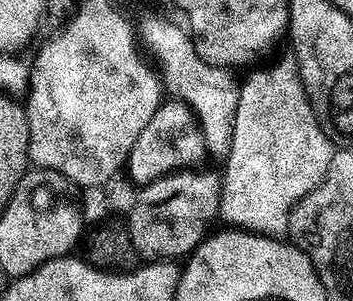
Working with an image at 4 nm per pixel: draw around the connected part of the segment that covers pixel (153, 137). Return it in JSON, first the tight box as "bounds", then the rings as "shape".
{"bounds":[127,97,207,188],"shape":[[[173,97],[169,103],[162,102],[159,109],[155,109],[155,117],[143,125],[143,133],[139,133],[139,141],[129,154],[127,164],[127,176],[130,184],[138,188],[145,187],[148,183],[154,183],[156,179],[162,179],[170,175],[172,171],[192,168],[201,158],[206,158],[207,152],[204,143],[204,135],[198,126],[197,116],[193,114],[188,104]]]}

